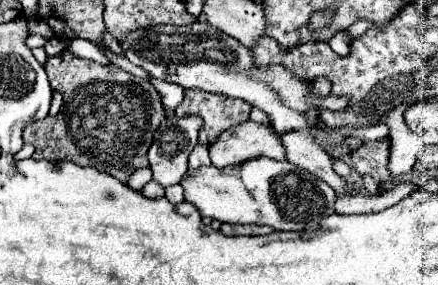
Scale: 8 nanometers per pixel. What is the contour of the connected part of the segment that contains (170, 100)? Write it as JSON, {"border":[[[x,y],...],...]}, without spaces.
{"border":[[[152,77],[152,83],[154,87],[162,93],[162,103],[170,109],[174,109],[180,101],[182,101],[182,95],[184,95],[184,89],[180,85],[174,85],[174,83],[168,83],[168,81],[160,81],[160,79],[154,79]]]}

